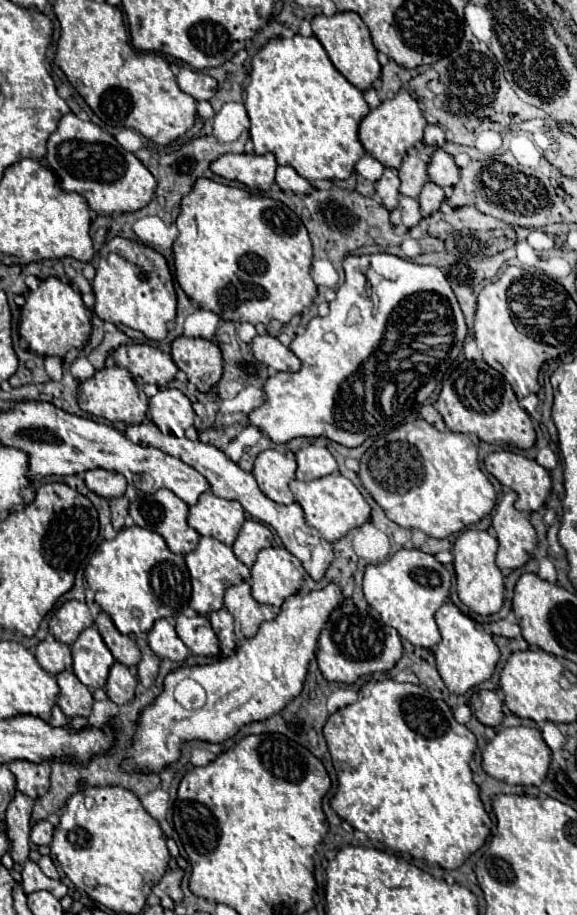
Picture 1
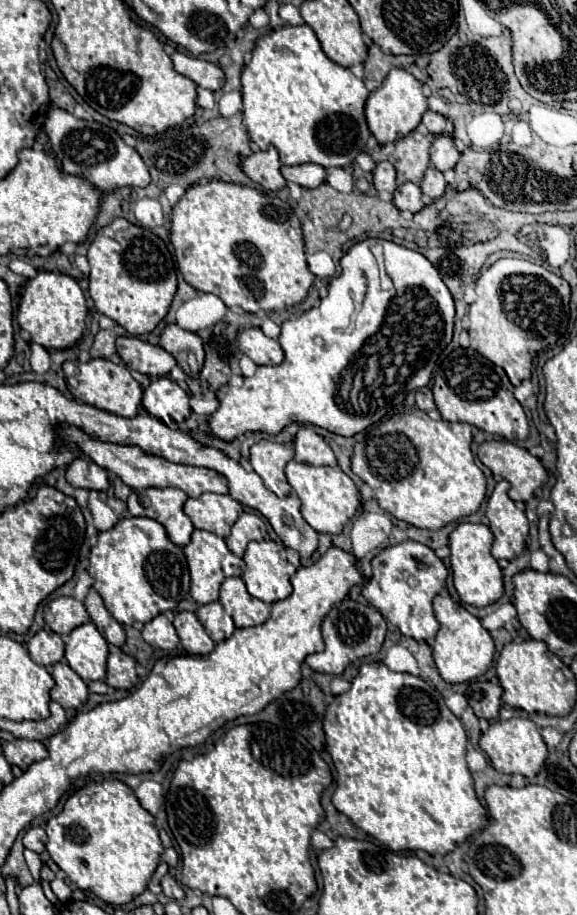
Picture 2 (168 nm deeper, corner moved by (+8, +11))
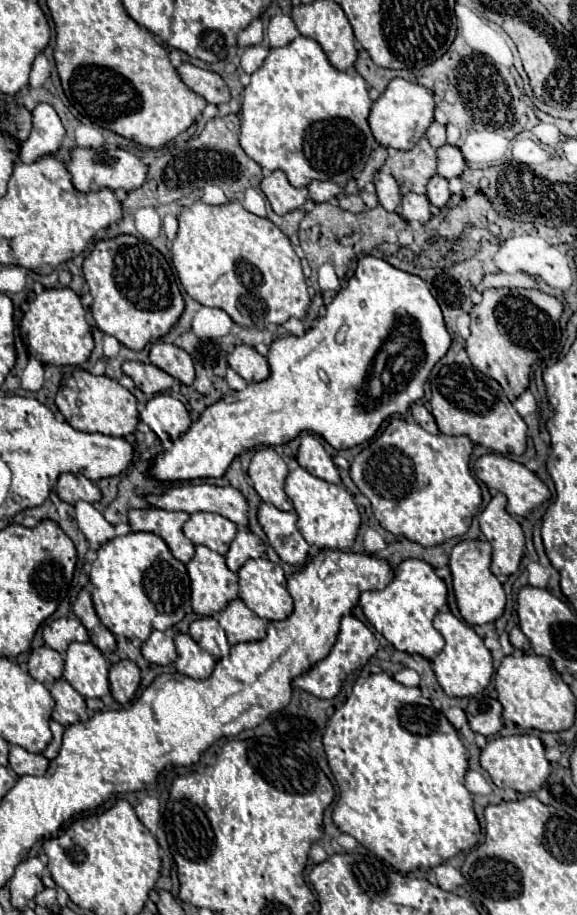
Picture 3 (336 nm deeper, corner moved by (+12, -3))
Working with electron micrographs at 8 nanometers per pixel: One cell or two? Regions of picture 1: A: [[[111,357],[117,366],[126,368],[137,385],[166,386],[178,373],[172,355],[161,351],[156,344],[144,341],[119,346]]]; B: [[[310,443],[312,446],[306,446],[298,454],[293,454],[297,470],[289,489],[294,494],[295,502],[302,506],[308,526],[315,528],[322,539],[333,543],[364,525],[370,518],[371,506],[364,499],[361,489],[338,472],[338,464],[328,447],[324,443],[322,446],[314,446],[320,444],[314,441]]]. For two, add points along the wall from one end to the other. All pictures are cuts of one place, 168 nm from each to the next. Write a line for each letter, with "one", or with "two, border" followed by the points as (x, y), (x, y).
A: one
B: two, border (338, 473), (329, 473), (308, 480), (295, 479)

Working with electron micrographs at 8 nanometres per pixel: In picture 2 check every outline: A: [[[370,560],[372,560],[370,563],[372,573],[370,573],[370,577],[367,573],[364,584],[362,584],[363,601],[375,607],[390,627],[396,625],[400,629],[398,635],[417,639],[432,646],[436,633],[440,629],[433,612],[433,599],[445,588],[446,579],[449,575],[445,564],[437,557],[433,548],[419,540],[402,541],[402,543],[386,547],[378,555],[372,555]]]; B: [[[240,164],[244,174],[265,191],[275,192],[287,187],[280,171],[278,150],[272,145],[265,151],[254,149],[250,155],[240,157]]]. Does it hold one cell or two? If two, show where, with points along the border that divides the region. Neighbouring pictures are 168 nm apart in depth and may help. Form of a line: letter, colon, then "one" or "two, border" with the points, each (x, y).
A: one
B: one

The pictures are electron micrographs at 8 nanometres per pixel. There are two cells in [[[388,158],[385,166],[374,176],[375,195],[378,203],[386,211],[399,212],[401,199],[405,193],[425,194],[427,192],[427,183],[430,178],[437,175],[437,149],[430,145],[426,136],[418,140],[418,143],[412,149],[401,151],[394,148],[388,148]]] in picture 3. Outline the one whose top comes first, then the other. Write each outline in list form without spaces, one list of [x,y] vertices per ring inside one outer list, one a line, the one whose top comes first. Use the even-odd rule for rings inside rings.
[[[426,136],[421,137],[412,149],[387,150],[384,168],[398,182],[401,196],[411,192],[425,194],[428,181],[437,175],[437,149],[430,145]]]
[[[383,167],[373,179],[379,205],[384,207],[386,211],[399,212],[402,196],[398,182],[389,173],[389,170]]]

